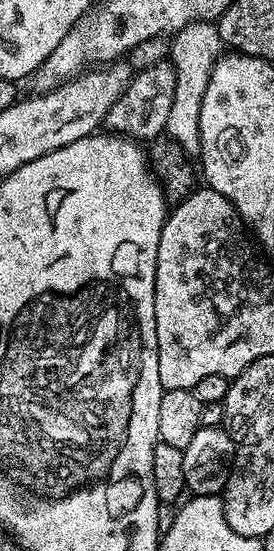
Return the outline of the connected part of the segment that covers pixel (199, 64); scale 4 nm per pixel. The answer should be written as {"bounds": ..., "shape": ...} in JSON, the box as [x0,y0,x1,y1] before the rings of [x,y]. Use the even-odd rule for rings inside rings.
{"bounds":[165,19,223,156],"shape":[[[210,19],[190,22],[172,35],[169,44],[169,60],[174,64],[177,86],[174,88],[172,111],[169,112],[165,132],[189,156],[196,155],[199,151],[201,100],[204,99],[209,76],[223,49],[218,25]]]}

